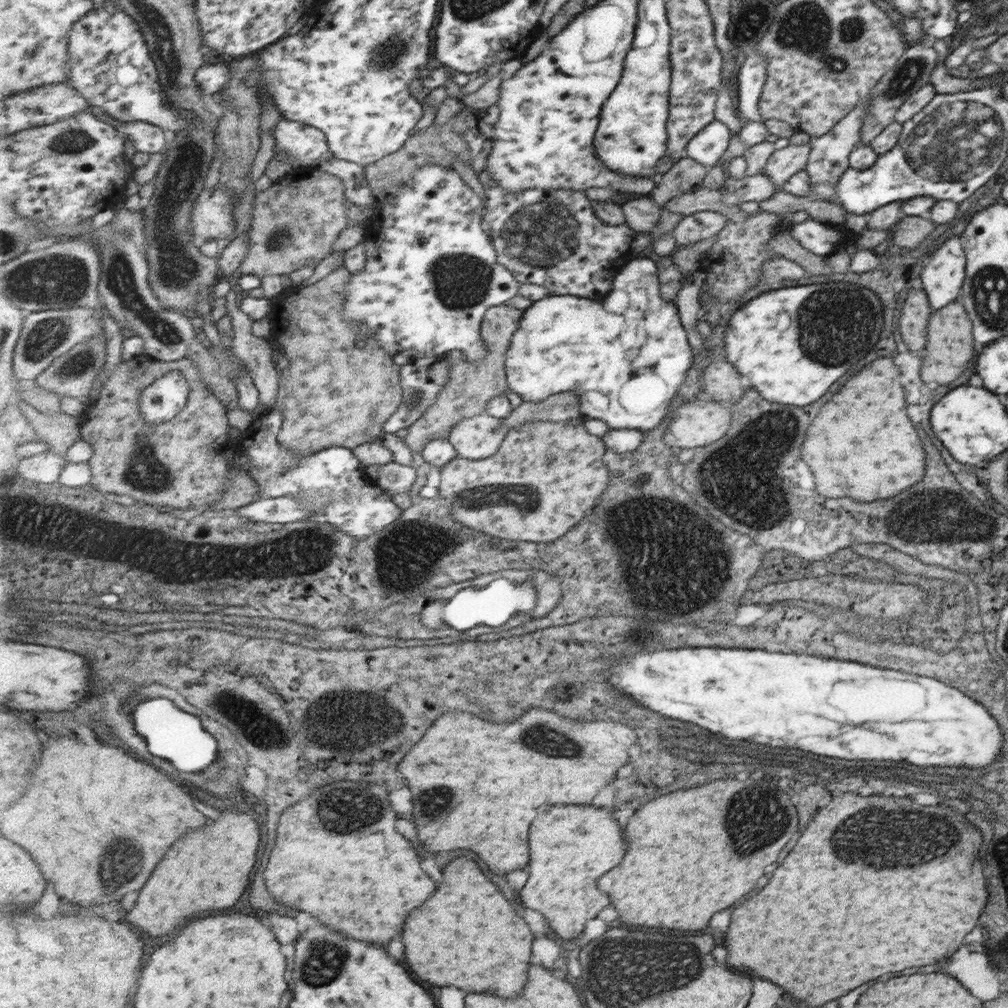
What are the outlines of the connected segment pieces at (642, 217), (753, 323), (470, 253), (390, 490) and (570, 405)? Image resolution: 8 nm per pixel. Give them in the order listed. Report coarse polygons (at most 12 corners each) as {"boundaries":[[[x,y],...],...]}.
{"boundaries":[[[645,196],[621,205],[629,228],[646,233],[657,224],[661,205]],[[843,281],[738,306],[726,362],[765,400],[823,396],[881,334]],[[422,166],[367,225],[346,284],[357,346],[490,353],[521,282],[483,198]],[[380,465],[377,485],[388,495],[409,493],[417,470]],[[553,394],[523,401],[504,419],[512,429],[531,421],[583,416],[579,395]]]}

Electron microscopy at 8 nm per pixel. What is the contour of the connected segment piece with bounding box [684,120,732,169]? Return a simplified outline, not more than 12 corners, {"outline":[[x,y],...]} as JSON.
{"outline":[[710,122],[687,142],[684,156],[709,169],[731,133]]}

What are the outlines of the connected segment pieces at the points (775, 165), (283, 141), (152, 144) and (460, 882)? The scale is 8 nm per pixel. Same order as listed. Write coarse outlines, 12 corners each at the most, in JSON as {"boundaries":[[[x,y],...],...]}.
{"boundaries":[[[809,143],[774,150],[764,175],[782,190],[793,174],[804,170]],[[282,117],[274,152],[299,168],[334,158],[326,134]],[[121,122],[117,130],[139,152],[161,153],[167,134],[149,122]],[[475,858],[403,942],[435,986],[517,998],[533,932]]]}

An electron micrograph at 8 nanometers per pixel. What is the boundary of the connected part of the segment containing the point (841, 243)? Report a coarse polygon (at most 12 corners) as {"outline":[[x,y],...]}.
{"outline":[[810,217],[788,230],[821,258],[854,242],[856,232]]}

